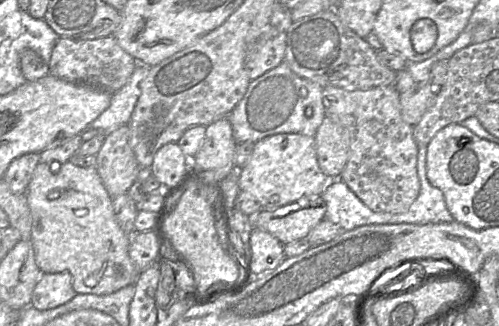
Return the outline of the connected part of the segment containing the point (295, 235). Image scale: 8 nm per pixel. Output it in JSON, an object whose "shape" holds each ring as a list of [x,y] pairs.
{"shape":[[[307,196],[276,211],[261,210],[253,217],[253,227],[270,233],[286,245],[306,238],[325,215],[322,196]]]}

